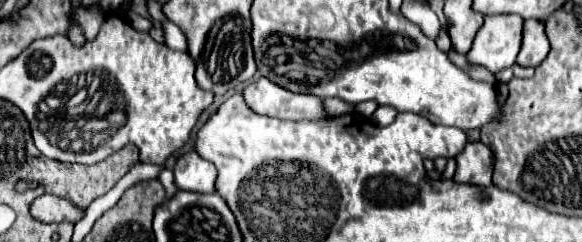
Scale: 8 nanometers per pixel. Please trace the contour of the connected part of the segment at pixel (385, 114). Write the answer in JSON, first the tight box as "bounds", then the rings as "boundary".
{"bounds":[373,106,397,126],"boundary":[[[378,106],[373,118],[379,126],[387,126],[394,121],[397,113],[397,110],[390,106]]]}

